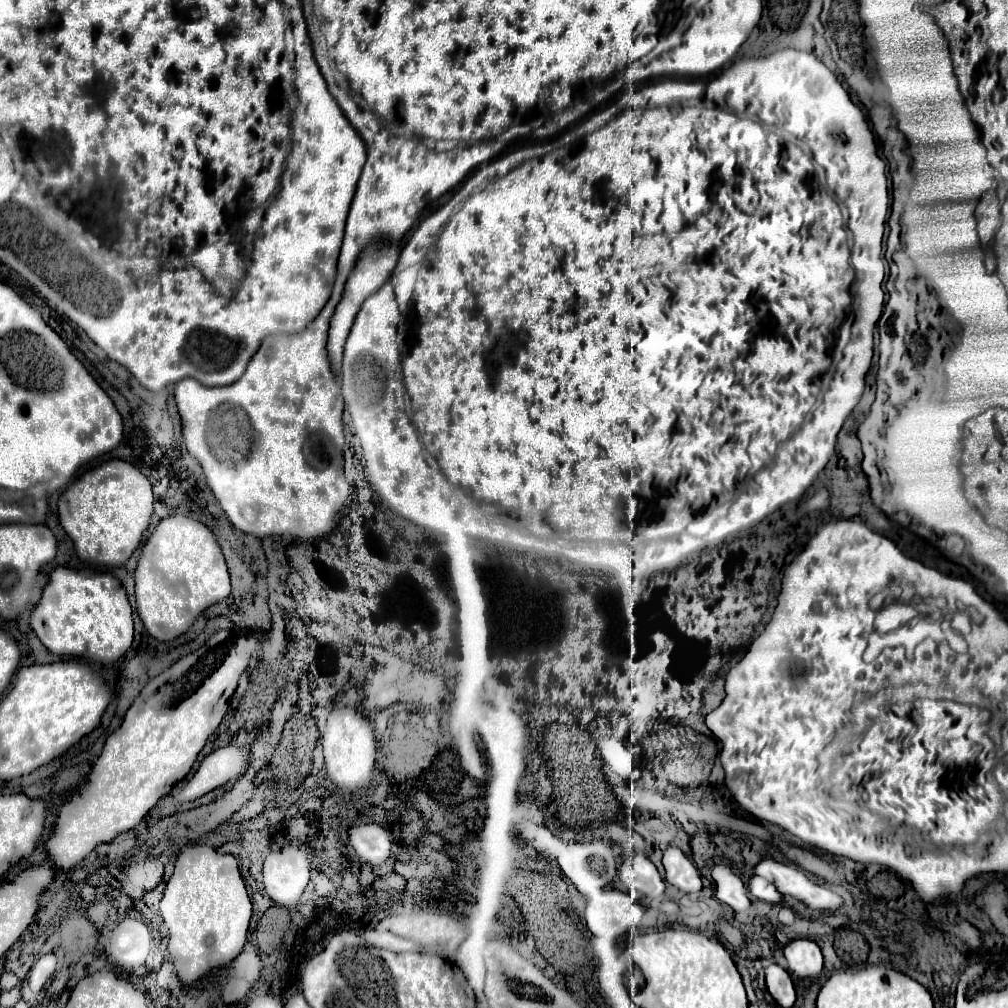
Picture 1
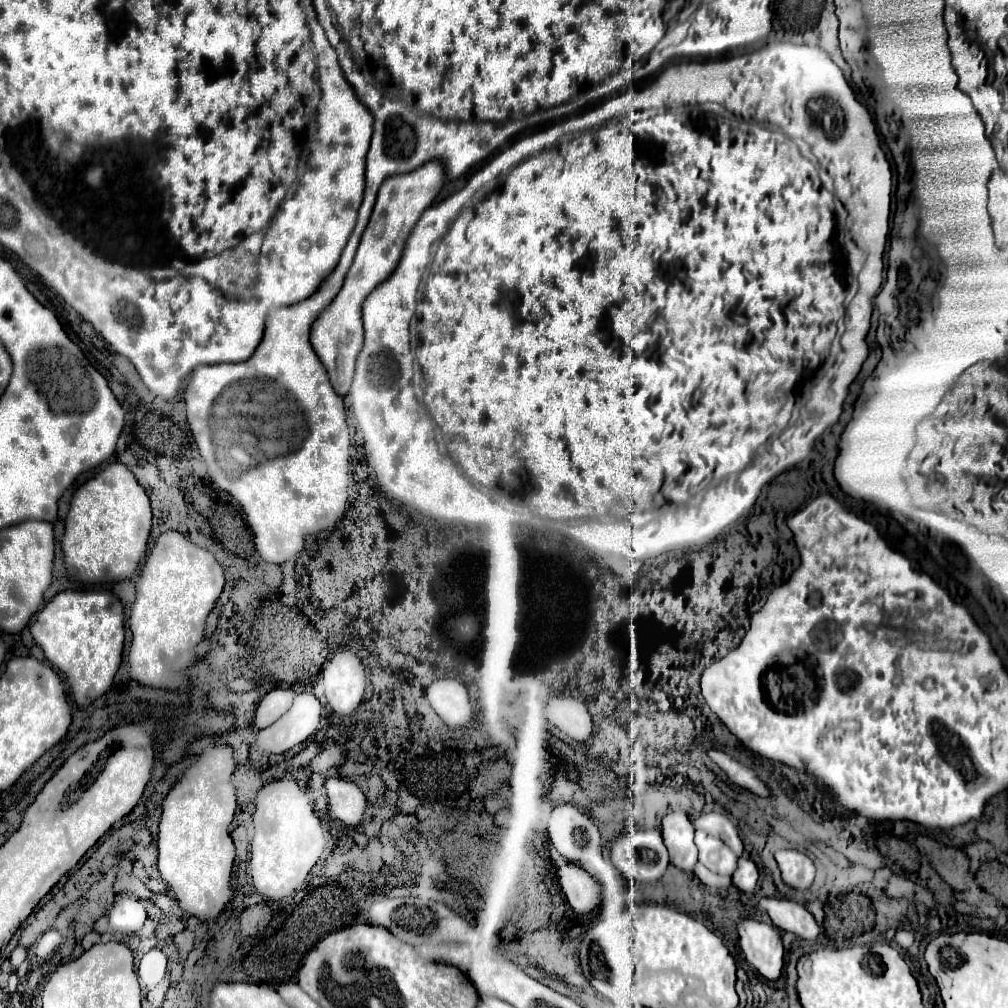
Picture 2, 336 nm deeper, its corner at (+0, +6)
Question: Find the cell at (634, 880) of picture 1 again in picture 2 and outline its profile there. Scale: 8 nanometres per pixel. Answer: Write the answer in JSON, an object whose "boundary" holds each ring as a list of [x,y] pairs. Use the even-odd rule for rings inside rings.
{"boundary":[[[641,829],[621,835],[611,845],[611,861],[627,879],[655,883],[669,865],[669,853],[659,829]]]}

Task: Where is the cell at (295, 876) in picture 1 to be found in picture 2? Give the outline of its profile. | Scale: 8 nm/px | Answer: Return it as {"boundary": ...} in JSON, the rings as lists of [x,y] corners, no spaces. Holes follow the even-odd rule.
{"boundary":[[[291,775],[263,785],[255,799],[253,821],[255,837],[251,843],[249,869],[255,891],[271,901],[293,895],[303,887],[307,873],[325,849],[325,833],[317,833],[321,819],[315,815],[305,789]]]}

